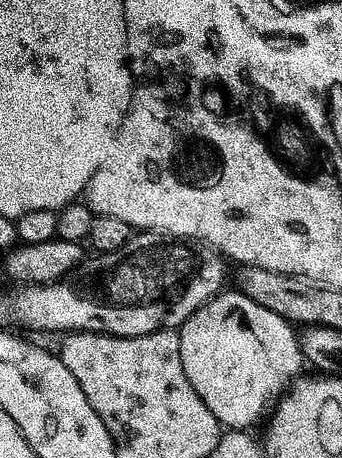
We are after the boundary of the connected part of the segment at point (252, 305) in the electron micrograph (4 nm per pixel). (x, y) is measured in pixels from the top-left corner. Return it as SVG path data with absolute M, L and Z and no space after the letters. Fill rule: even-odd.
M228 293L217 294L180 326L182 368L186 368L194 392L202 396L202 404L214 412L221 427L248 432L251 426L265 421L269 411L305 373L306 361L293 323L242 293Z

